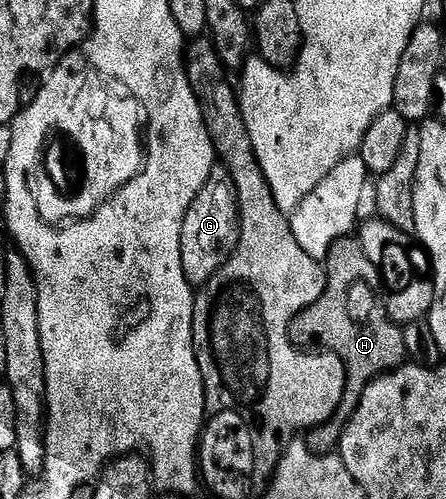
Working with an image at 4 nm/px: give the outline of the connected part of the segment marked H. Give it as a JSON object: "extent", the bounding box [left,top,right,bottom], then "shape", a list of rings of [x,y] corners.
{"extent":[289,239,407,456],"shape":[[[360,239],[337,240],[335,246],[331,246],[328,258],[323,261],[323,267],[325,269],[323,294],[311,307],[303,309],[298,316],[293,318],[289,324],[289,340],[298,350],[324,350],[326,353],[337,356],[345,363],[345,397],[343,402],[327,423],[312,429],[307,436],[307,447],[311,454],[332,456],[340,449],[341,435],[345,432],[346,426],[349,425],[350,418],[355,414],[361,401],[361,395],[367,390],[367,386],[377,377],[384,376],[386,372],[401,367],[402,364],[406,363],[407,357],[404,331],[385,315],[385,309],[380,303],[377,305],[377,292],[369,280],[378,279],[379,273],[376,264],[371,262],[371,258],[367,258]]]}

